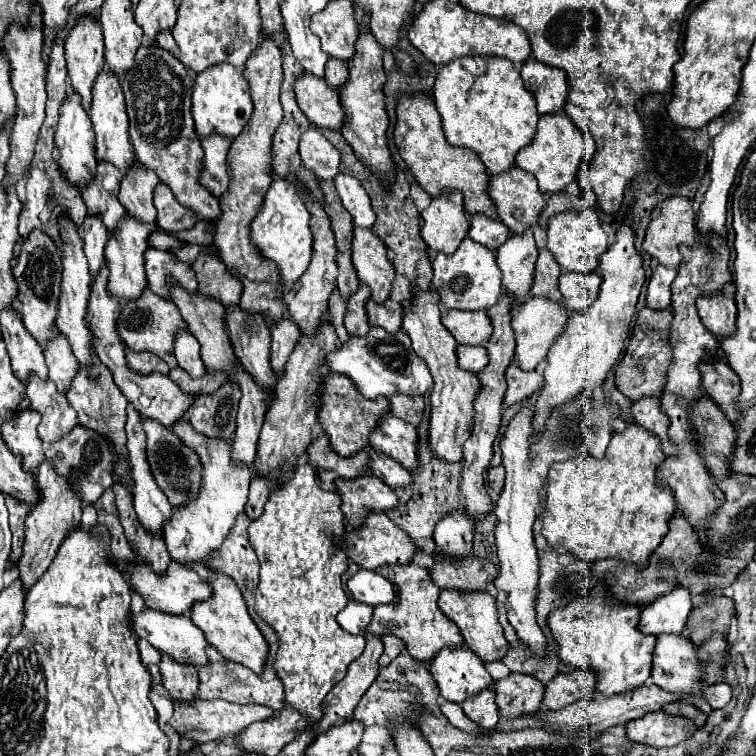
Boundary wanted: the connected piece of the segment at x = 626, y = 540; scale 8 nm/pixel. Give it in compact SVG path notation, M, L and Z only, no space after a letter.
M633 422L627 424L623 432L613 432L609 448L601 460L585 454L551 464L547 474L547 508L543 512L541 534L553 548L563 546L587 564L593 564L599 558L619 558L645 566L649 554L657 548L657 544L661 544L665 532L669 530L669 520L677 510L671 490L655 484L655 470L661 464L661 458L665 456L657 436Z

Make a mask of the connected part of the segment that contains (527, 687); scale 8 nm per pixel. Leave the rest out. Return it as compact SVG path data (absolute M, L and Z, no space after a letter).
M509 674L495 682L495 702L503 718L519 718L535 714L543 700L543 684L533 676Z

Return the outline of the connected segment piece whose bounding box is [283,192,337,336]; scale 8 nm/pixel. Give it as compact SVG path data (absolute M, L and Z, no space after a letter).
M303 192L305 198L305 206L311 212L311 230L313 230L313 260L309 264L309 268L305 270L305 274L297 280L297 284L293 284L293 288L283 296L287 310L291 314L291 320L301 328L301 334L311 336L313 332L317 332L317 326L323 324L323 318L327 314L329 308L329 296L333 294L333 290L337 288L337 248L335 248L335 236L331 230L331 222L329 216L325 214L325 210L321 210L319 204L311 202L309 194Z

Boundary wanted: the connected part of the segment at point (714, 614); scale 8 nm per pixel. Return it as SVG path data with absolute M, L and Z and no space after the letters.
M711 596L705 602L705 606L693 608L693 612L689 616L687 624L693 628L691 640L699 646L705 640L709 640L709 636L713 636L715 632L727 634L733 618L735 618L735 602L733 602L733 598Z

